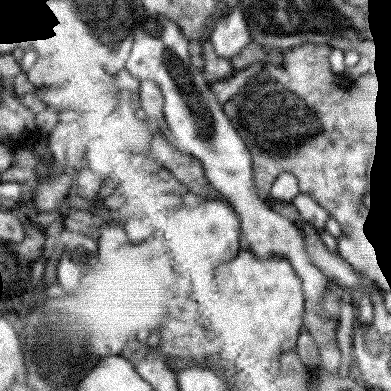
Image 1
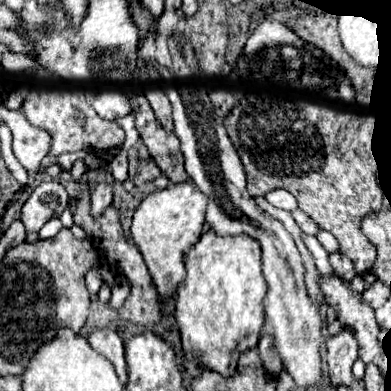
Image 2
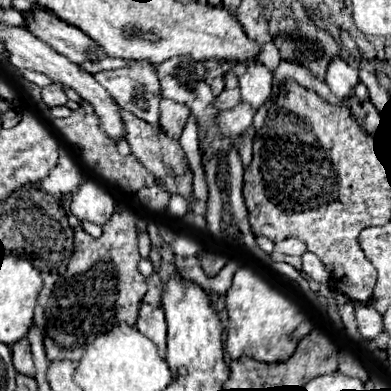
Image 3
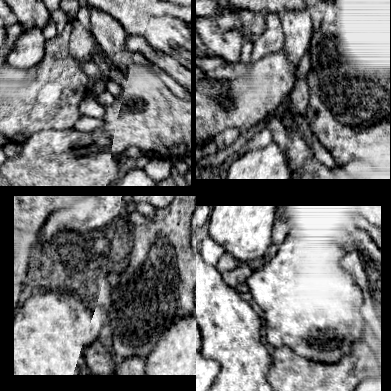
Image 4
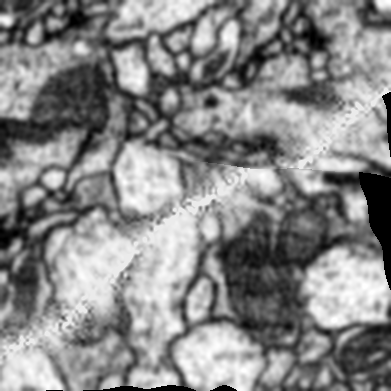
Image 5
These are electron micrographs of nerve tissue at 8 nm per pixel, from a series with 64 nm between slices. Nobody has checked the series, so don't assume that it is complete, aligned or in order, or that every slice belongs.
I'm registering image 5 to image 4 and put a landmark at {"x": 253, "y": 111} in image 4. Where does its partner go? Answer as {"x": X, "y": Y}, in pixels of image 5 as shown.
{"x": 184, "y": 120}

